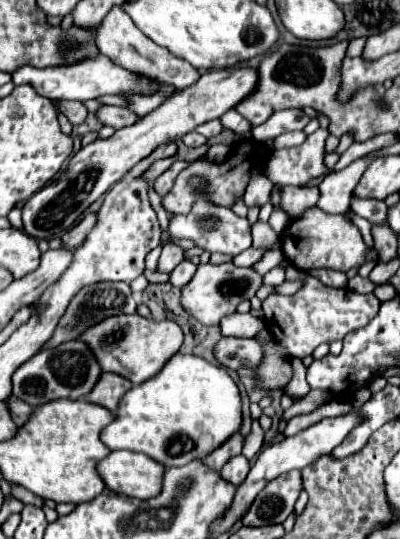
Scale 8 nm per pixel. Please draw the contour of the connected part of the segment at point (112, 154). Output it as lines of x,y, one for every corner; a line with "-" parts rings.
218,69
202,73
194,85
176,91
174,95
170,95
170,99
166,99
160,107
138,119
134,125
122,127
112,137
96,139
82,147
76,155
72,155
62,177
58,177
26,201
26,205
22,207
24,231
34,239
60,237
82,217
82,213
102,193
106,193
158,145
172,143
176,137
194,131
198,125
222,117
246,95
250,95
250,91
254,91
254,83
258,81
256,75
256,69

